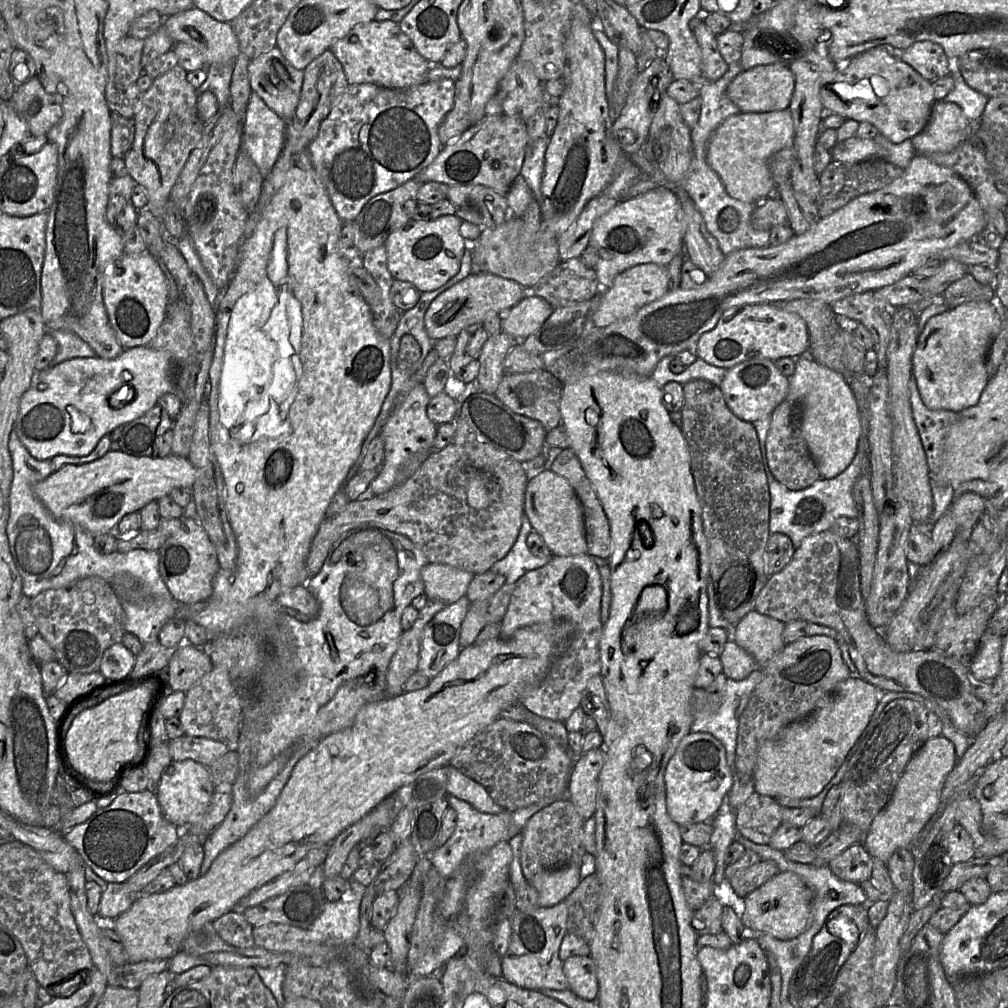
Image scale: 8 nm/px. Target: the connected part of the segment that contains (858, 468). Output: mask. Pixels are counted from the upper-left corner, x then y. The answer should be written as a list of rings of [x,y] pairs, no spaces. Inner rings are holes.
[[[771,415],[752,423],[759,438],[762,463],[769,486],[769,531],[771,534],[785,534],[790,538],[794,549],[796,549],[807,536],[829,530],[838,518],[856,518],[858,516],[858,509],[854,501],[852,490],[859,476],[870,471],[869,447],[866,446],[865,438],[861,434],[856,455],[851,464],[841,474],[831,479],[820,478],[803,490],[793,491],[781,484],[768,467],[765,443],[770,423]]]

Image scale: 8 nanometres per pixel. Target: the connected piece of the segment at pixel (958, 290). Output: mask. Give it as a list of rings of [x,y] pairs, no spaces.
[[[965,274],[947,287],[943,298],[944,303],[952,309],[971,301],[992,302],[995,298],[995,290],[994,286],[983,285],[970,274]]]

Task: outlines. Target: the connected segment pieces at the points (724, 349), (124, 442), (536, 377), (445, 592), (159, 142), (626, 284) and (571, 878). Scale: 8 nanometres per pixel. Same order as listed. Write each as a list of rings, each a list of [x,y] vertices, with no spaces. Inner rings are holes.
[[[748,304],[724,311],[716,326],[700,336],[694,351],[707,363],[729,369],[750,359],[795,359],[808,349],[807,325],[798,314],[776,304]]]
[[[159,405],[125,424],[117,443],[119,450],[133,456],[154,456],[156,438],[172,429],[173,420]]]
[[[542,369],[522,373],[505,373],[495,396],[514,412],[539,421],[547,432],[561,423],[560,401],[563,384],[551,372]]]
[[[428,563],[421,570],[424,595],[446,605],[463,597],[475,575],[471,572],[442,563]]]
[[[179,64],[155,78],[151,87],[139,97],[139,107],[134,116],[135,135],[132,147],[125,156],[126,172],[147,192],[148,209],[162,221],[171,191],[178,176],[202,137],[203,121],[197,112],[198,91],[187,81],[187,71]]]
[[[655,263],[635,265],[618,274],[611,288],[601,289],[602,299],[592,315],[592,320],[598,328],[607,327],[616,321],[634,315],[642,306],[661,298],[668,291],[667,266]]]
[[[578,866],[543,871],[528,882],[538,894],[539,907],[550,907],[564,901],[578,886],[581,877]]]

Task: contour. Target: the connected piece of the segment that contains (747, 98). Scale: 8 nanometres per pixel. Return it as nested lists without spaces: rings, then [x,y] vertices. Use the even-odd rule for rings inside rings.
[[[784,63],[757,65],[739,73],[727,88],[727,95],[742,112],[771,112],[787,109],[795,88],[795,77]]]

